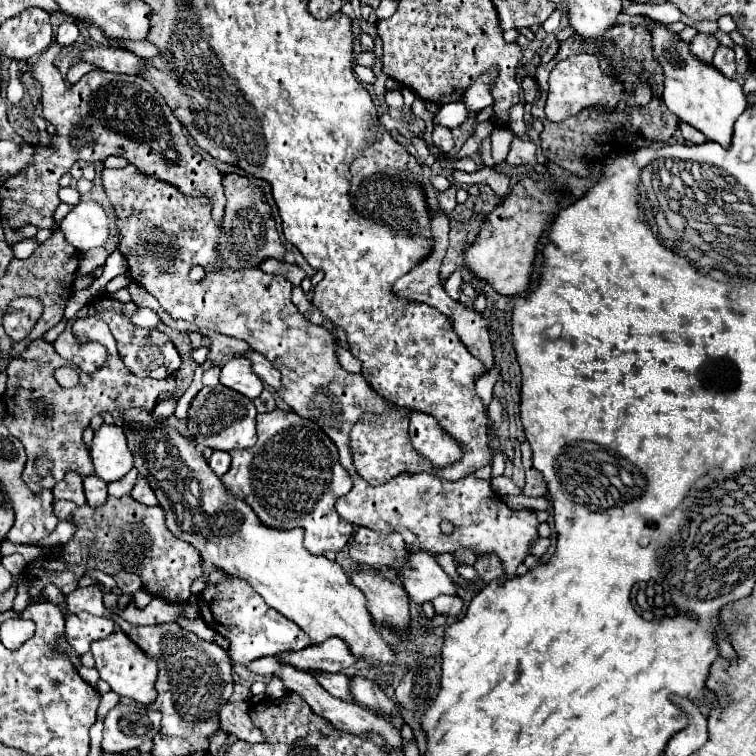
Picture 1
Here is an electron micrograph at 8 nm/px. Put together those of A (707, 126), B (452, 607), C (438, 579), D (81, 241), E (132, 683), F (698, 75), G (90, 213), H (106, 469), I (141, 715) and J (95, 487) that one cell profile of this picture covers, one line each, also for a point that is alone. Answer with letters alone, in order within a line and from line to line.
A F
B
C
D G
E
H
I
J

